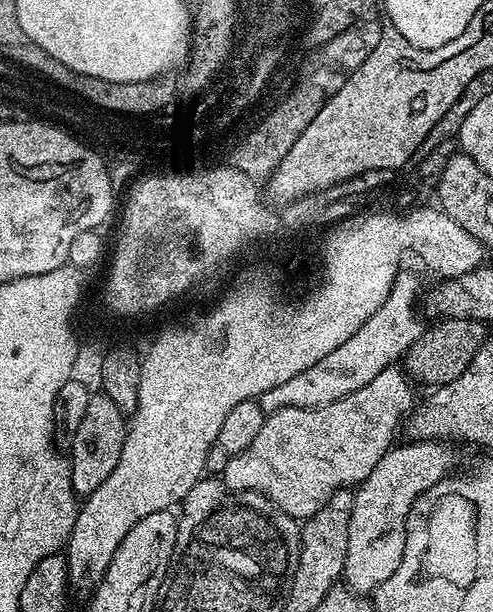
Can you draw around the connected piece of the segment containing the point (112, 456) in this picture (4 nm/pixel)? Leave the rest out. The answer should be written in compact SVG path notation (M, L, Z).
M103 394L89 395L86 402L86 414L82 414L82 422L71 429L72 452L70 451L70 463L72 466L72 485L77 497L87 498L110 478L114 466L118 466L118 458L122 458L122 446L128 436L129 421L126 413L110 397Z

